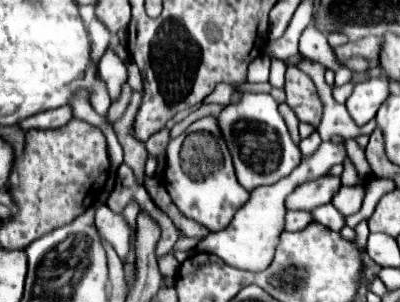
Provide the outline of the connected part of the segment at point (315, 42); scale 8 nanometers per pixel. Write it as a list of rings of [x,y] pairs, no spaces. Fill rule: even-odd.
[[[310,24],[300,36],[300,52],[306,58],[320,62],[328,70],[332,70],[336,74],[336,86],[346,84],[354,76],[354,72],[336,58],[334,50],[326,42],[322,42],[322,32],[318,32],[318,28],[314,28],[314,24]]]

